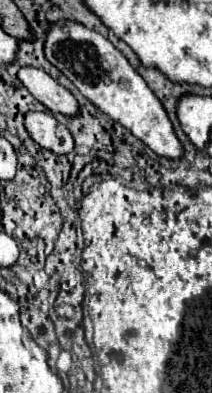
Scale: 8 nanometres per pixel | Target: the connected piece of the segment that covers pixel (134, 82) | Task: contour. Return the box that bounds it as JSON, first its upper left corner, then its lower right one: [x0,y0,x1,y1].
[44,21,182,159]

